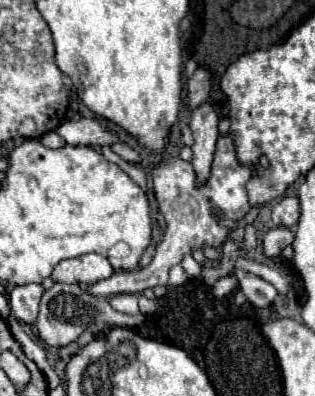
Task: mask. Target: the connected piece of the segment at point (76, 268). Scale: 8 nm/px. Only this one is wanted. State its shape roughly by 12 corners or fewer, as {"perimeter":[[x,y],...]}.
{"perimeter":[[98,253],[60,261],[58,283],[94,285],[114,269]]}

